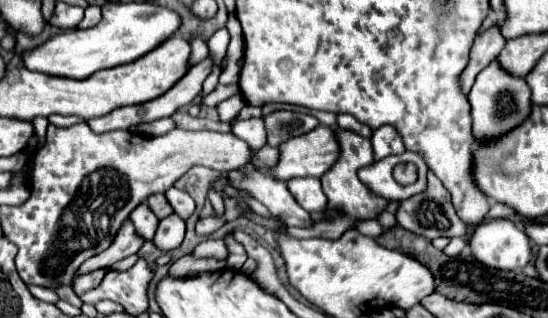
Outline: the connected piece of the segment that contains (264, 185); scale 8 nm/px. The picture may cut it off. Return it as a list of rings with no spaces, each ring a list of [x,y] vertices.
[[[232,171],[230,181],[236,189],[244,189],[254,199],[264,203],[270,209],[270,213],[274,217],[282,219],[286,225],[312,227],[310,213],[306,213],[296,203],[296,199],[290,195],[284,181],[276,181],[276,179],[272,179],[272,175],[260,173],[260,171],[254,171],[248,175],[242,175],[240,171]]]

